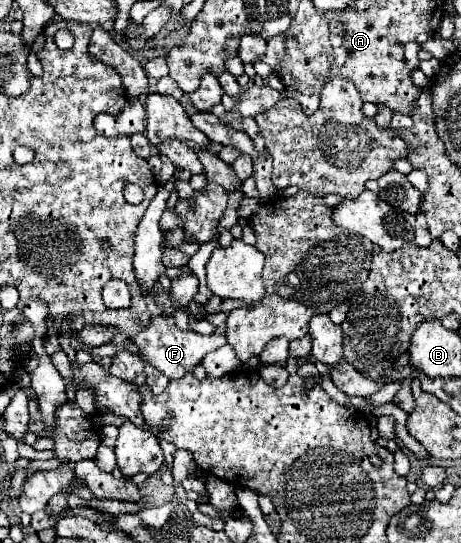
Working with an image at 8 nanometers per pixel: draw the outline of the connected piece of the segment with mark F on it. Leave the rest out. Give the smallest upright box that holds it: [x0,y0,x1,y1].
[133,317,227,379]

